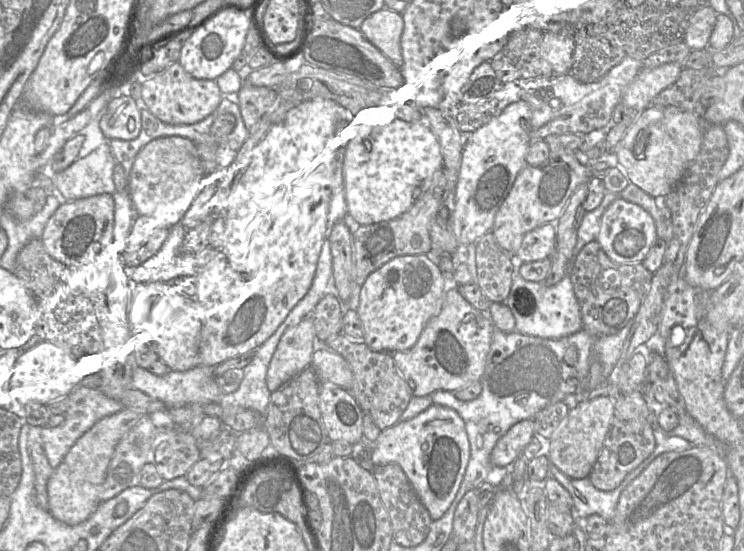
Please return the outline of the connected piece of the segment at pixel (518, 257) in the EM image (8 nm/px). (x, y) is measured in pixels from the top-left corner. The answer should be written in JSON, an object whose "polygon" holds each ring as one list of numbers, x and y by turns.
{"polygon":[[546,223,527,232,512,256,518,264,522,264,549,258,554,251,556,226,555,223]]}

